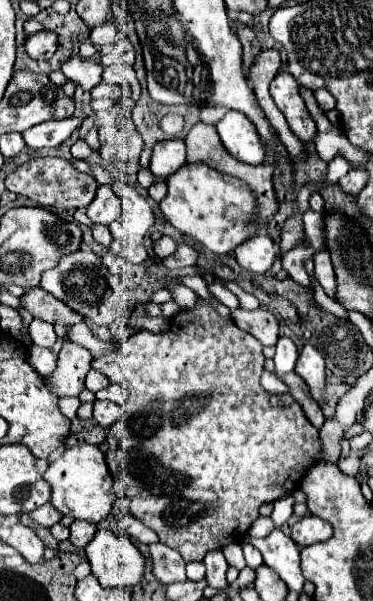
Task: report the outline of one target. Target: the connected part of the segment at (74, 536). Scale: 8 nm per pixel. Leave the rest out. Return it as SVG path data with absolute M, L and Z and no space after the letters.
M73 521L73 525L69 527L71 529L71 537L69 541L77 547L77 549L83 549L95 535L97 527L93 523L87 523L87 521Z

